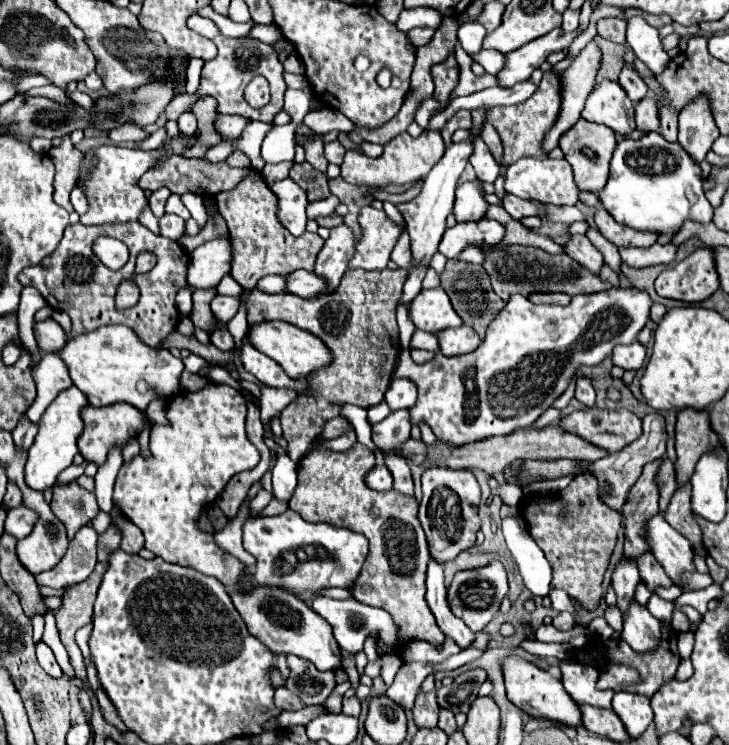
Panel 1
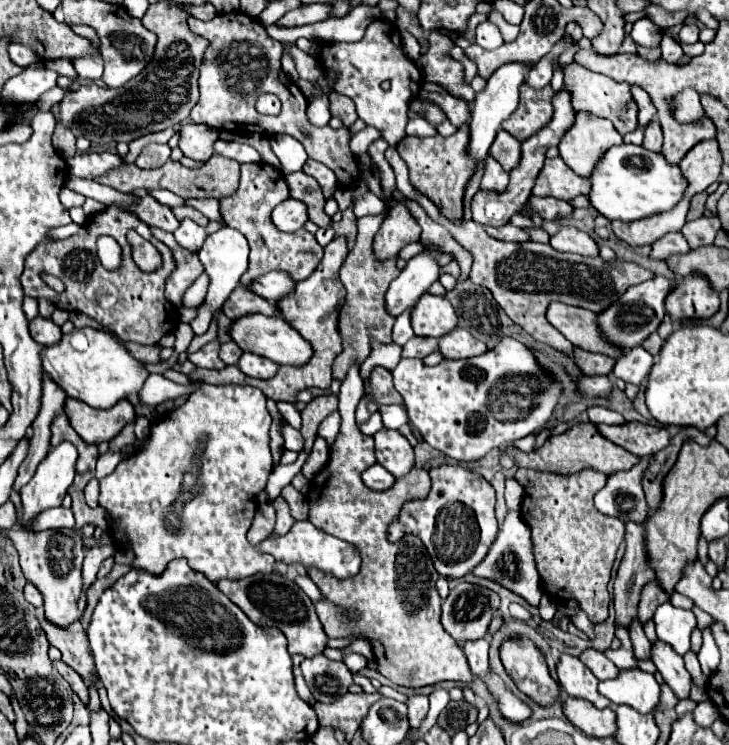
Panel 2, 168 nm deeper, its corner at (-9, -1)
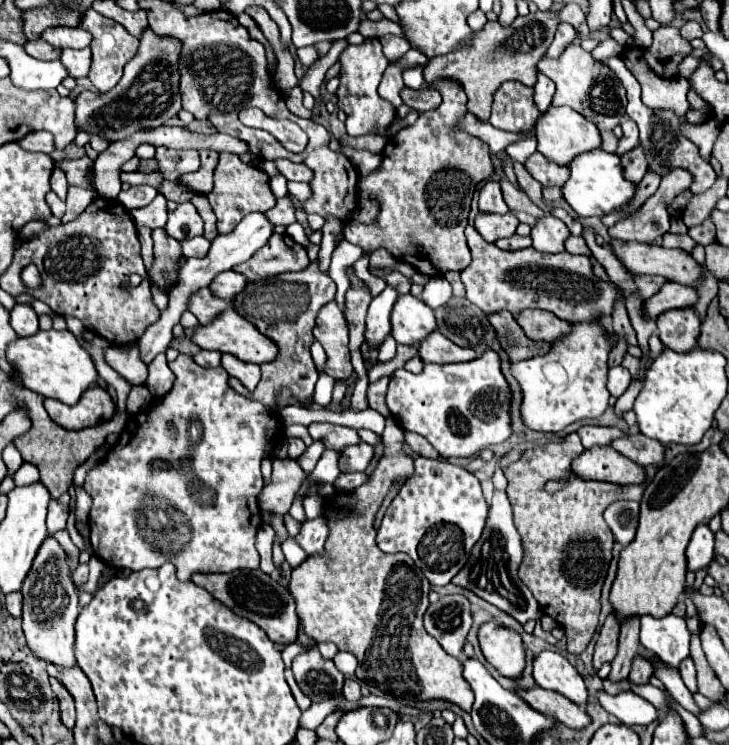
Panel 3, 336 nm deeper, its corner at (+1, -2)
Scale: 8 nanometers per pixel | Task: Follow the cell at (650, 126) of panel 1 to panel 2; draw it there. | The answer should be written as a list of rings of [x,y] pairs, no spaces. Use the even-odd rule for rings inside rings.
[[[652,121],[650,125],[646,125],[644,129],[644,143],[646,149],[650,151],[660,151],[662,149],[662,129],[658,125],[658,121]]]

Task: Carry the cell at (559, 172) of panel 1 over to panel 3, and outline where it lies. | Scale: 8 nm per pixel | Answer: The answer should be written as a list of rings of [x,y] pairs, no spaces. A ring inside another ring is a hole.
[[[534,152],[526,162],[524,168],[530,172],[532,178],[536,178],[542,186],[562,186],[568,180],[568,168],[560,166],[540,152]]]

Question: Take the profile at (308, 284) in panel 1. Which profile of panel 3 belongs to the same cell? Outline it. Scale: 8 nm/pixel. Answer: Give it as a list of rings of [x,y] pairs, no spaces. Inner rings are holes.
[[[228,270],[228,272],[218,274],[208,288],[212,290],[212,294],[216,294],[216,298],[230,300],[238,292],[242,292],[244,286],[246,286],[246,278],[242,274],[238,274],[238,272],[234,272],[234,270]]]

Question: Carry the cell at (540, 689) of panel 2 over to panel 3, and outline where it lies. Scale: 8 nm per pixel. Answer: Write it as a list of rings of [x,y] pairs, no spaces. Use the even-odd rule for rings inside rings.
[[[490,620],[478,628],[478,644],[484,658],[508,678],[518,678],[524,670],[524,644],[518,632]]]

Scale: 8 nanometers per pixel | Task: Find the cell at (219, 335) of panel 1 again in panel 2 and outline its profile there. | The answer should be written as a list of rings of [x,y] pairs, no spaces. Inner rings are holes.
[[[228,341],[220,347],[220,359],[226,363],[226,365],[236,365],[238,363],[238,357],[242,355],[244,351],[234,343],[234,341]]]

